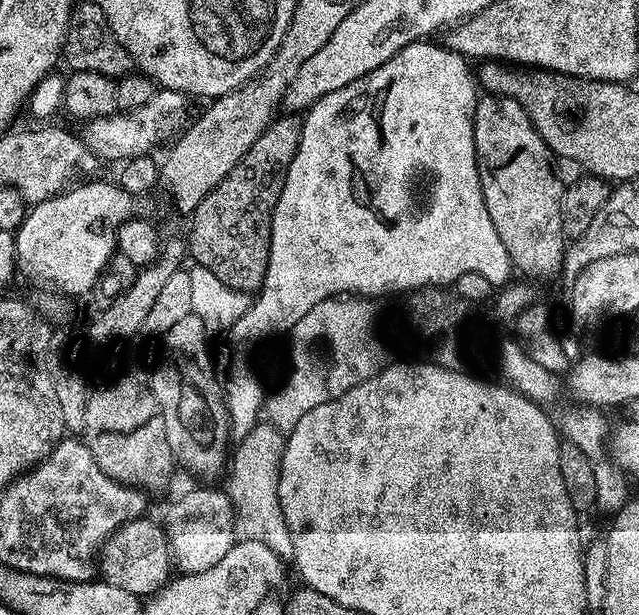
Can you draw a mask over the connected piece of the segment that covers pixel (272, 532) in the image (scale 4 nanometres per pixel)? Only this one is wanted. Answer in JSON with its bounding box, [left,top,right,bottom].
[226,423,294,558]

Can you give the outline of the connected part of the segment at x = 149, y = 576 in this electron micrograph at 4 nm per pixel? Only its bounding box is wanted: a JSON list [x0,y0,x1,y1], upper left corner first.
[98,519,174,598]

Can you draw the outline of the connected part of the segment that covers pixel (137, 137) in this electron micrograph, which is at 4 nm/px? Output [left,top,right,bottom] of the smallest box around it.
[83,90,186,162]

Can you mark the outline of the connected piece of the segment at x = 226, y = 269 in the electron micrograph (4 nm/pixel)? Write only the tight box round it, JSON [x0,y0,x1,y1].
[186,162,272,294]

